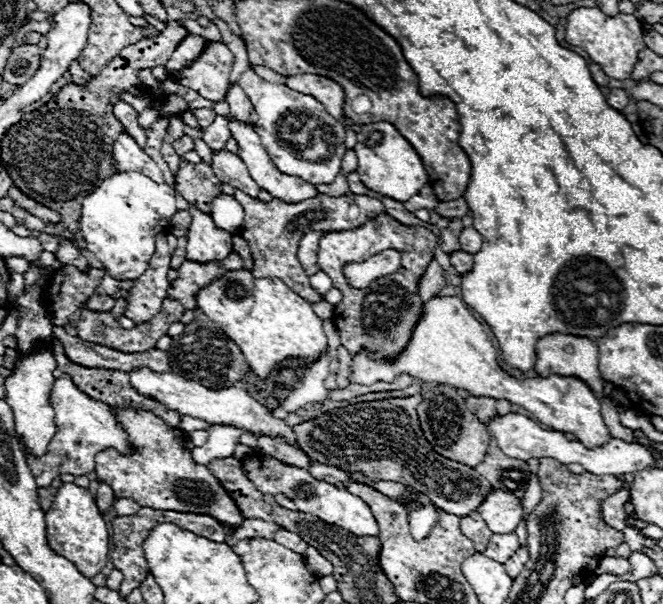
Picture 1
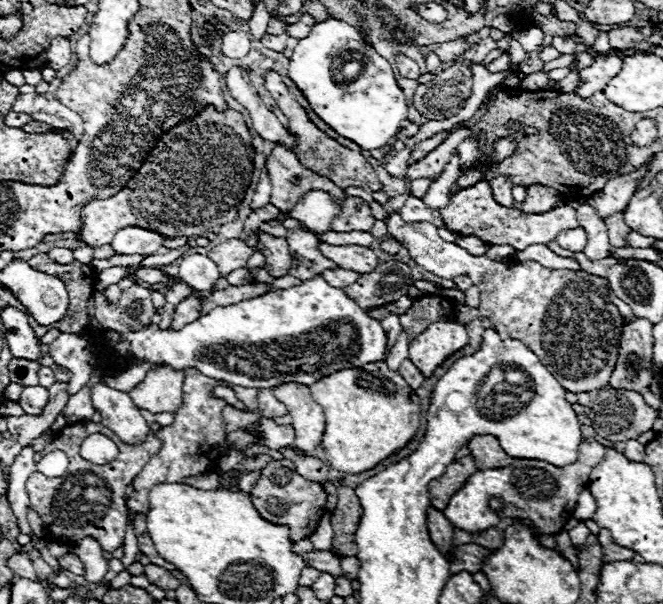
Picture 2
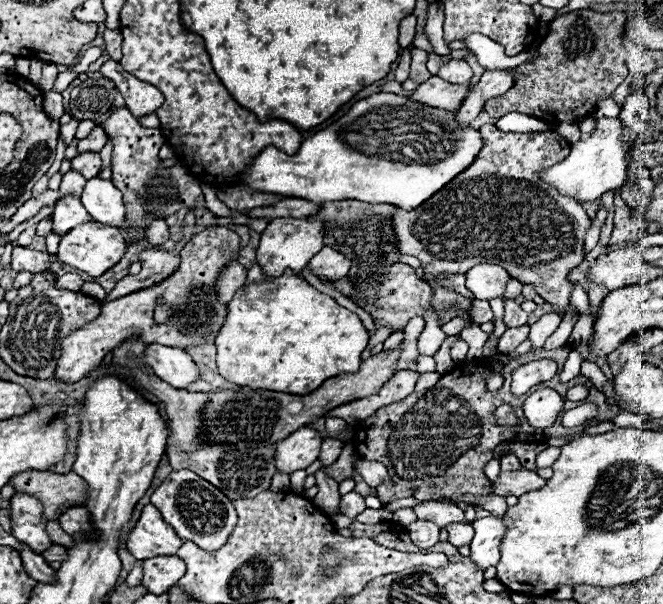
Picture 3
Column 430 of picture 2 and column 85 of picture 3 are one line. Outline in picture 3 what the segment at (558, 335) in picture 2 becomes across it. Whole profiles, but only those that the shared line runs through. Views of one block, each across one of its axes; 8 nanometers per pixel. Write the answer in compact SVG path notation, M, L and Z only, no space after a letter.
M90 222L90 224L80 224L80 226L72 228L66 236L62 236L58 258L64 264L70 264L70 266L86 272L88 276L98 278L106 270L116 266L122 260L124 252L126 252L126 240L118 228L114 228L114 226L102 226L100 228L96 222Z

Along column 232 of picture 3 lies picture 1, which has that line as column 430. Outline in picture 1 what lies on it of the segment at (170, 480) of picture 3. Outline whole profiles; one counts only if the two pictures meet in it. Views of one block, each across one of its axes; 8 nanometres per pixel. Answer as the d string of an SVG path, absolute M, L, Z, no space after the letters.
M432 506L426 508L418 508L410 512L410 532L416 540L426 538L426 534L430 532L430 528L436 522L436 510Z

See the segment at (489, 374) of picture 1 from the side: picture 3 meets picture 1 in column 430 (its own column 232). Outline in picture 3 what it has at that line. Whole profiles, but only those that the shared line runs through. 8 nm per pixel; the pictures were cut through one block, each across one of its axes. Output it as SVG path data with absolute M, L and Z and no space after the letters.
M286 270L280 278L244 286L240 292L236 292L236 296L228 302L226 320L218 330L214 344L218 350L218 372L226 380L238 386L304 396L314 392L328 376L356 372L356 368L362 364L360 354L368 344L368 334L354 312L342 308L334 298L318 292L304 278L292 274L292 270Z

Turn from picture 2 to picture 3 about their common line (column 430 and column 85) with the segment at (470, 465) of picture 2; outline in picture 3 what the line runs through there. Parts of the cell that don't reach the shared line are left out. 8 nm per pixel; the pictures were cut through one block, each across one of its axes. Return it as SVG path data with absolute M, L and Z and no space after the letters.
M30 470L14 476L10 484L14 484L16 492L38 496L44 502L44 516L48 520L58 520L68 508L84 506L88 498L88 484L74 472L54 474L50 470Z

